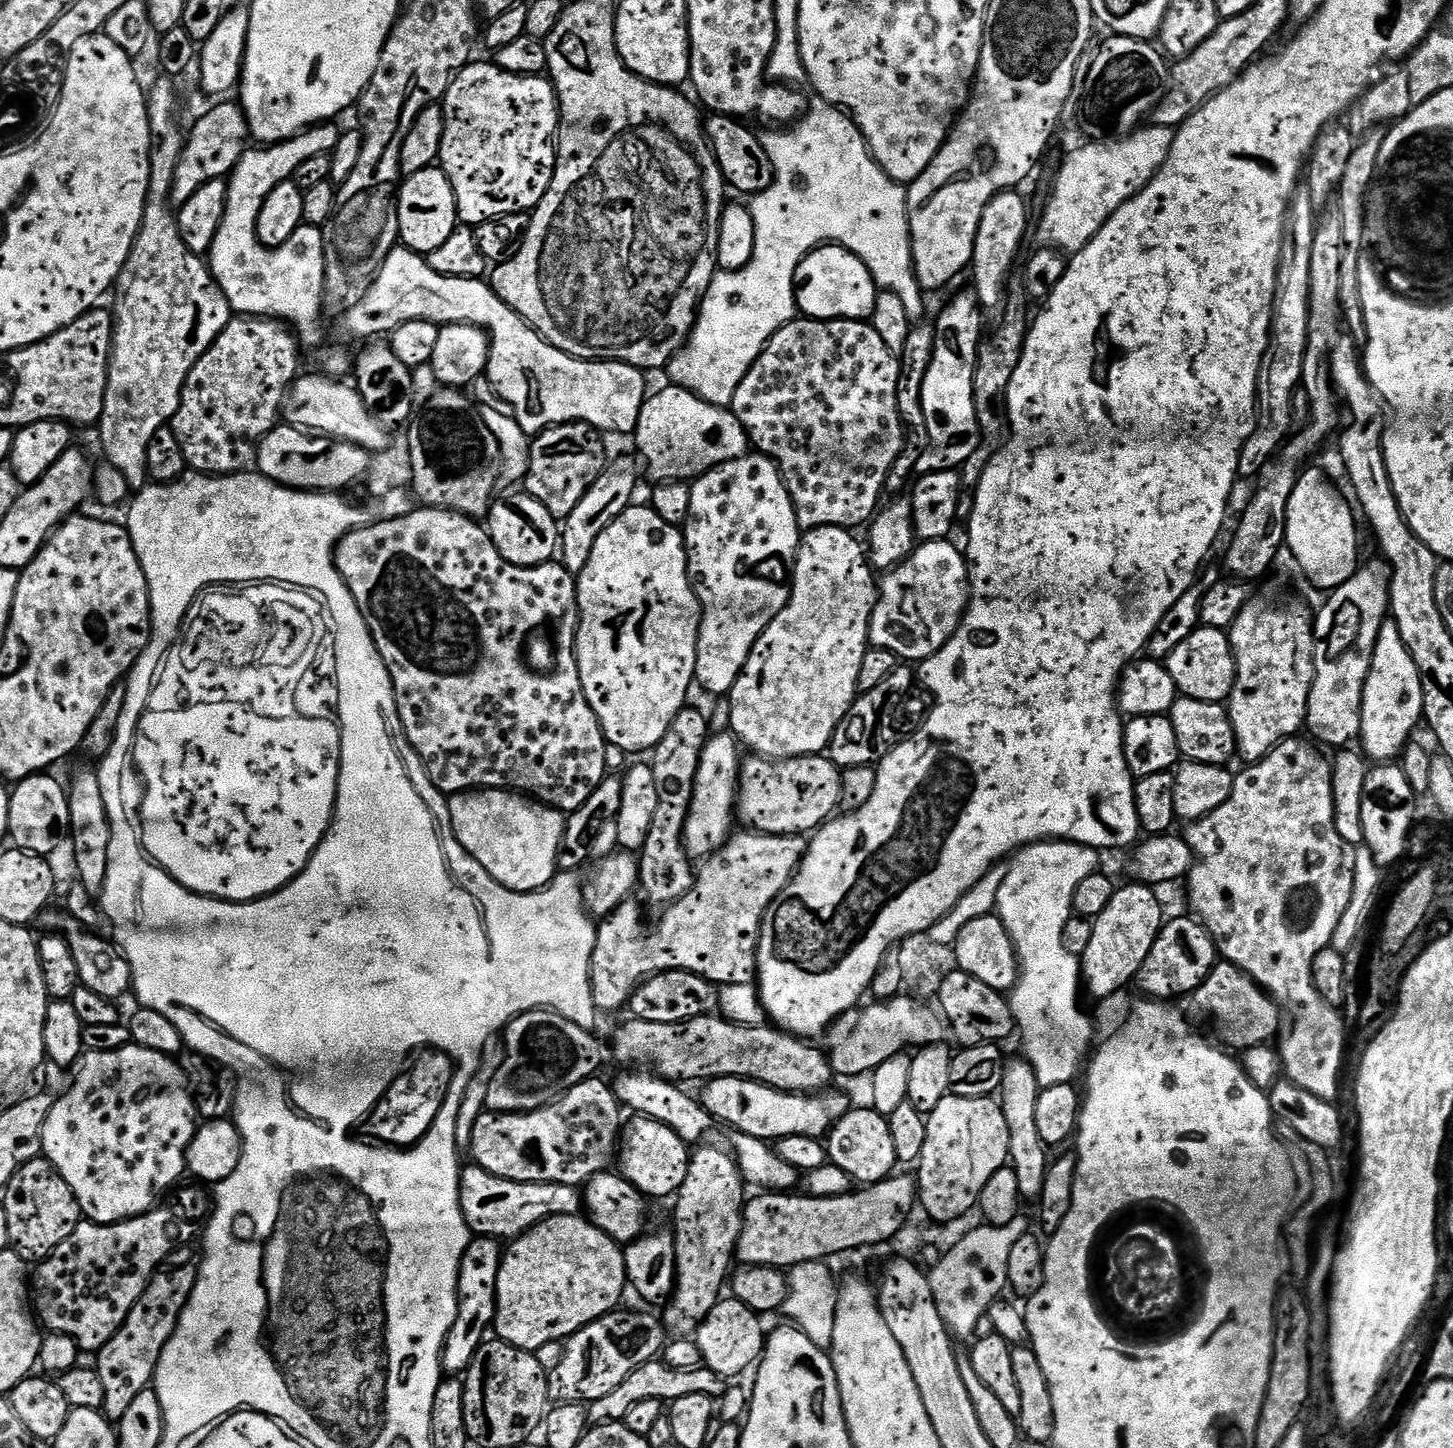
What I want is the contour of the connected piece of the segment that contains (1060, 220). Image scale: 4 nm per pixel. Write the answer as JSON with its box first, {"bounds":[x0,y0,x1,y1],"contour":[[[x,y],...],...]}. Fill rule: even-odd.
{"bounds":[1040,123,1176,254],"contour":[[[1149,123],[1131,132],[1122,140],[1106,140],[1103,142],[1085,143],[1085,148],[1076,148],[1060,164],[1056,172],[1056,181],[1052,184],[1052,193],[1048,196],[1048,205],[1040,216],[1040,244],[1055,248],[1065,254],[1081,252],[1094,234],[1102,230],[1102,226],[1130,198],[1134,198],[1158,174],[1162,162],[1170,154],[1170,146],[1176,137],[1175,131]]]}

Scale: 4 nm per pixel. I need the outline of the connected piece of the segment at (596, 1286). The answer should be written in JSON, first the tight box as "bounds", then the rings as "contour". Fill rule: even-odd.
{"bounds":[495,1215,627,1352],"contour":[[[583,1215],[551,1216],[529,1232],[515,1237],[503,1249],[496,1279],[495,1335],[510,1346],[527,1352],[537,1352],[547,1344],[563,1342],[590,1322],[617,1311],[627,1284],[624,1248],[621,1245]]]}

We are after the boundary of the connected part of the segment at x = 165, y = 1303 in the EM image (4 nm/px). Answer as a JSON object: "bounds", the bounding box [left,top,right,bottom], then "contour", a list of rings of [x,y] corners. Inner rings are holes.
{"bounds":[95,1263,198,1421],"contour":[[[195,1263],[172,1268],[169,1272],[164,1271],[157,1271],[152,1277],[142,1298],[134,1302],[126,1322],[122,1322],[114,1338],[110,1338],[110,1342],[106,1342],[106,1346],[102,1346],[96,1353],[95,1371],[102,1382],[104,1399],[102,1411],[107,1420],[120,1421],[122,1414],[126,1414],[127,1408],[134,1403],[134,1398],[149,1391],[150,1385],[156,1379],[158,1358],[176,1329],[180,1311],[186,1306],[196,1285],[198,1268]]]}

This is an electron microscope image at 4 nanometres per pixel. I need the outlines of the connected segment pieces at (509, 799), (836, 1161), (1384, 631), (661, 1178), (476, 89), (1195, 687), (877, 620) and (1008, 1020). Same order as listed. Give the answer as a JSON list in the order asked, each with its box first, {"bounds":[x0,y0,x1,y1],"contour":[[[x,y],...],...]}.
[{"bounds":[448,788,565,892],"contour":[[[503,788],[457,792],[448,796],[448,805],[458,842],[502,886],[515,892],[538,892],[556,876],[556,859],[562,856],[565,813]]]},{"bounds":[826,1106,898,1186],"contour":[[[871,1106],[849,1107],[848,1113],[832,1125],[832,1130],[826,1137],[826,1147],[829,1161],[860,1186],[871,1186],[887,1180],[898,1168],[888,1117],[876,1112]]]},{"bounds":[1358,618,1424,762],"contour":[[[1391,618],[1385,619],[1374,646],[1372,665],[1365,680],[1364,693],[1361,694],[1361,728],[1358,740],[1359,743],[1364,743],[1363,755],[1372,762],[1395,761],[1413,739],[1412,731],[1415,730],[1416,723],[1418,725],[1421,723],[1423,715],[1424,695],[1418,666],[1414,666],[1414,658],[1410,658],[1410,650],[1406,650],[1406,642],[1402,642],[1398,626]]]},{"bounds":[618,1116,691,1200],"contour":[[[636,1116],[632,1118],[632,1121],[628,1123],[628,1121],[623,1125],[622,1131],[621,1131],[621,1139],[619,1141],[619,1149],[620,1149],[620,1155],[618,1158],[618,1164],[620,1160],[620,1166],[622,1169],[620,1169],[621,1175],[624,1177],[625,1180],[628,1180],[631,1182],[633,1186],[635,1186],[638,1191],[643,1193],[645,1197],[648,1197],[649,1199],[654,1200],[654,1198],[666,1198],[668,1199],[670,1197],[673,1197],[675,1195],[675,1192],[678,1191],[682,1183],[685,1182],[686,1180],[686,1174],[688,1173],[688,1168],[689,1168],[689,1162],[691,1160],[691,1153],[690,1153],[690,1148],[689,1145],[684,1143],[684,1140],[678,1138],[678,1134],[673,1131],[672,1128],[667,1127],[666,1125],[659,1123],[656,1120],[652,1120],[648,1117],[641,1117],[641,1116]]]},{"bounds":[439,62,560,226],"contour":[[[469,62],[465,68],[456,75],[452,84],[446,90],[442,101],[444,109],[444,133],[442,134],[442,146],[440,147],[439,167],[443,168],[450,186],[454,190],[456,199],[456,218],[461,225],[475,226],[485,224],[488,220],[496,220],[500,216],[509,216],[515,212],[531,213],[537,208],[546,194],[546,190],[552,181],[552,175],[556,169],[556,141],[560,130],[560,105],[556,102],[556,87],[552,85],[551,79],[543,75],[519,76],[510,74],[499,68],[496,63],[476,64]]]},{"bounds":[1166,628,1236,704],"contour":[[[1196,628],[1194,634],[1186,638],[1186,642],[1174,646],[1166,661],[1166,667],[1170,678],[1174,678],[1180,696],[1189,696],[1202,702],[1218,704],[1227,701],[1236,681],[1232,643],[1228,641],[1227,631],[1222,628]]]},{"bounds":[868,539,970,662],"contour":[[[951,539],[925,540],[917,543],[912,553],[887,573],[885,580],[878,584],[876,605],[870,618],[868,638],[871,647],[885,648],[901,661],[919,662],[929,660],[958,630],[964,610],[968,606],[970,589],[968,586],[968,562],[963,551],[952,545]]]},{"bounds":[939,971,1014,1049],"contour":[[[956,971],[939,981],[940,1008],[946,1021],[947,1035],[952,1035],[957,1049],[973,1048],[983,1044],[999,1045],[1008,1035],[1013,1035],[1014,1021],[1012,1019],[1012,1005],[1005,993],[986,986],[986,982],[978,982],[965,972]]]}]

